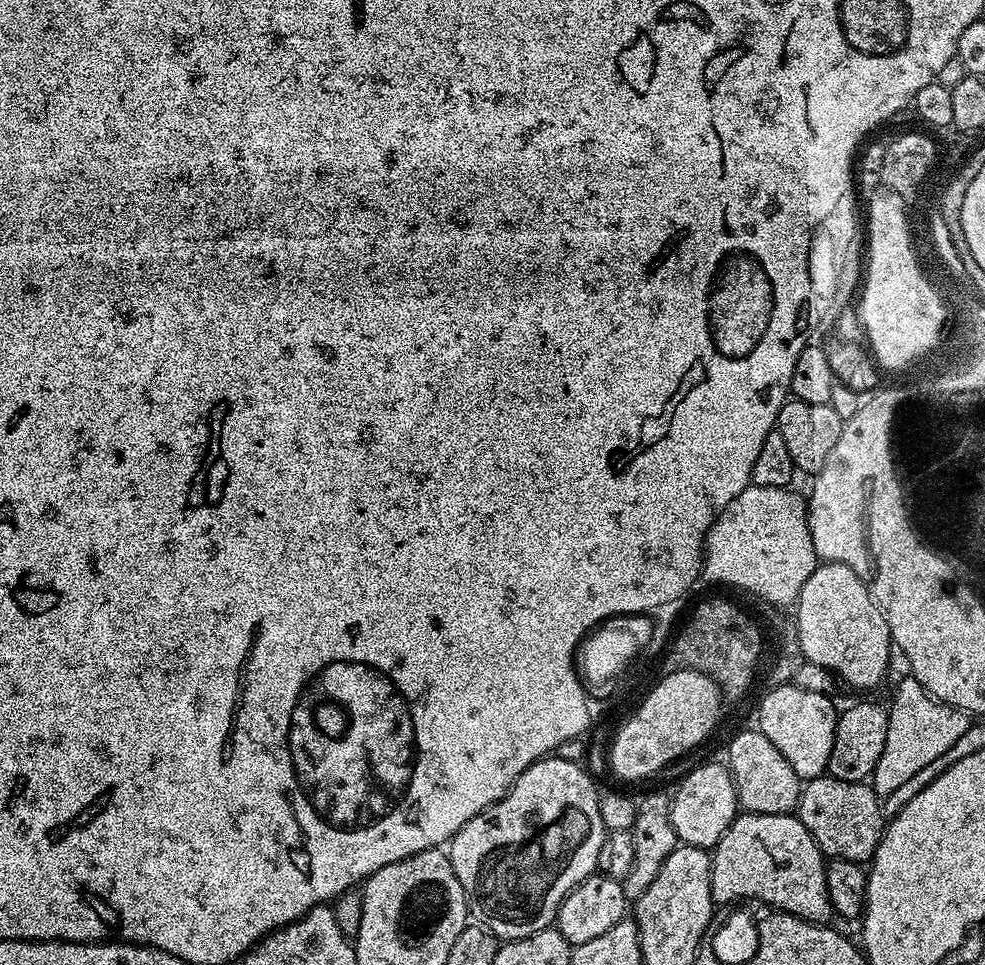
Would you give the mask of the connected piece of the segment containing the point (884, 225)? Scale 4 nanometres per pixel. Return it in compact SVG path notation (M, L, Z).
M876 190L867 197L867 204L866 271L862 276L862 291L858 296L858 304L860 302L860 324L868 335L867 347L875 363L883 369L886 366L904 364L912 360L912 356L924 352L924 348L928 348L928 344L936 340L937 333L941 331L942 313L940 313L940 300L932 296L932 288L928 288L928 284L920 280L920 272L916 272L916 264L912 264L912 252L908 252L912 239L907 236L906 226L902 222L900 200L896 200L894 194L888 190Z

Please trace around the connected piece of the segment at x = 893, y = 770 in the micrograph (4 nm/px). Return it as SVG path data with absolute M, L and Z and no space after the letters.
M905 678L887 705L886 746L882 746L882 758L878 758L870 783L889 813L899 812L900 807L916 792L921 792L938 773L950 763L952 751L964 740L968 732L969 713L951 708L934 699L917 680Z

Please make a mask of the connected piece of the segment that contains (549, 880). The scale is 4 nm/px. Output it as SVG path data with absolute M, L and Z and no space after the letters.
M555 754L549 755L547 758L533 760L530 767L514 781L510 791L500 800L494 801L489 808L482 810L474 818L470 818L470 822L466 822L466 826L462 826L462 830L458 830L452 835L452 839L447 845L448 860L454 866L454 874L458 878L458 882L462 882L462 890L468 899L469 913L501 941L507 942L526 938L530 934L538 934L538 930L553 927L560 909L560 903L564 901L566 894L570 894L570 890L574 890L574 886L578 886L586 877L596 872L598 850L602 850L606 829L598 810L598 802L600 801L598 788L592 785L591 778L583 772L582 768L579 763L564 761L562 757Z

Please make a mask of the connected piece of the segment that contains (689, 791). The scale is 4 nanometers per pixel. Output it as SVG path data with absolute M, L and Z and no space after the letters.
M723 763L700 764L680 784L676 796L671 797L672 825L680 844L689 844L709 850L726 834L726 830L736 821L738 801L736 783L732 781L732 773Z

